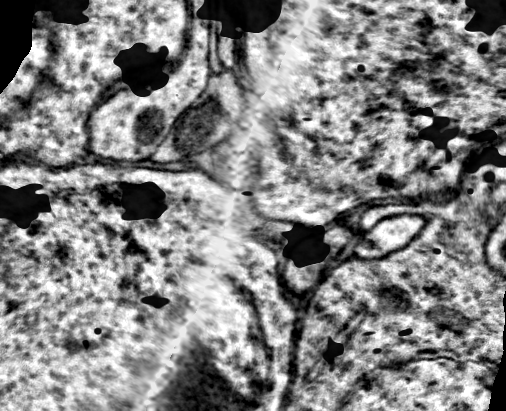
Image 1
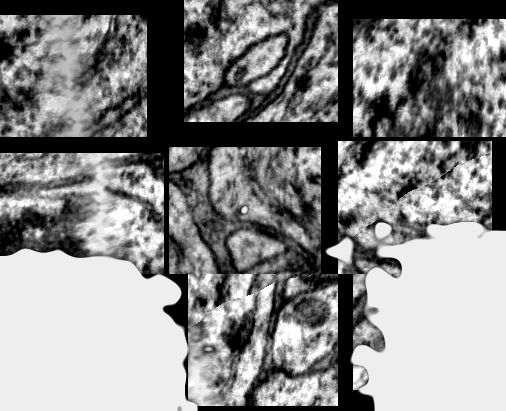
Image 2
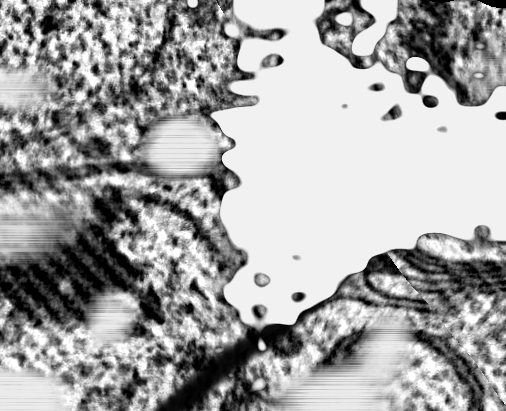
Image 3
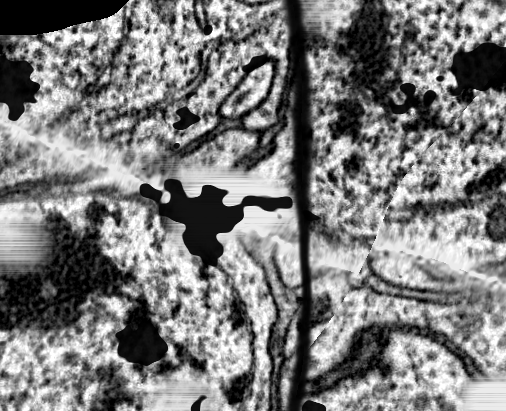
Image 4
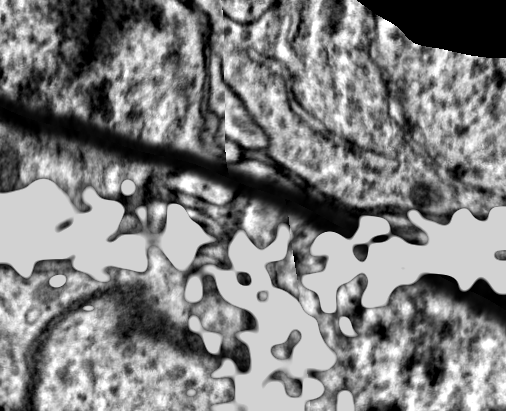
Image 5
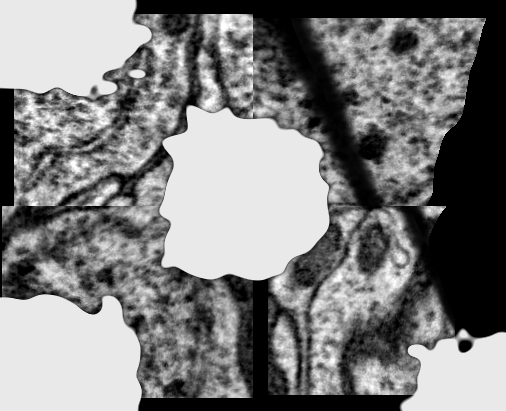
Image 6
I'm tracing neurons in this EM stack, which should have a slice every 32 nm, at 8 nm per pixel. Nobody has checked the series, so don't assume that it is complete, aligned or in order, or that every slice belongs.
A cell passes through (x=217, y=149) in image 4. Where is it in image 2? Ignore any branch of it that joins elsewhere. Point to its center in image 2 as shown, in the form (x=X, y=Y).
(x=177, y=154)

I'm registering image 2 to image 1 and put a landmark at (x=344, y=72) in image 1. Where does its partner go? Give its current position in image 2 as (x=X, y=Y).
(x=369, y=165)

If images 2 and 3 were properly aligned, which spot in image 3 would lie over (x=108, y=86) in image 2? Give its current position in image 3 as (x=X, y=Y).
(x=169, y=96)

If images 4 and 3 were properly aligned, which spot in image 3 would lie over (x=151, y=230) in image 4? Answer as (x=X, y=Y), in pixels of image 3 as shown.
(x=167, y=228)

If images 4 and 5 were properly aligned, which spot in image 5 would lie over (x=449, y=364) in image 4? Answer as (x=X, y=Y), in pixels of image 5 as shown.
(x=62, y=330)

